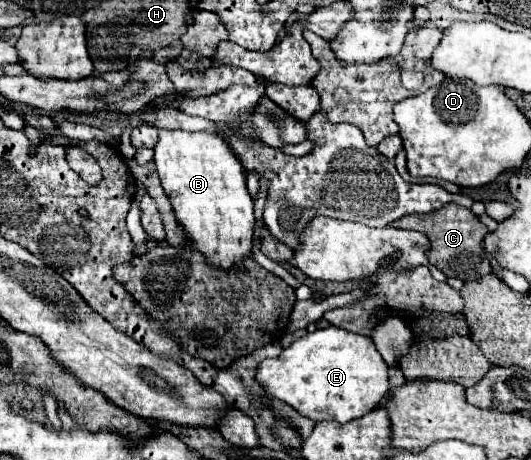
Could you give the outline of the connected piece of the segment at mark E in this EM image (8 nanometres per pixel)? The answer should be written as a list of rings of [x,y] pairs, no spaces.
[[[330,325],[326,329],[306,333],[282,353],[288,355],[262,361],[256,379],[274,399],[288,403],[300,415],[306,415],[314,421],[328,419],[348,423],[364,417],[390,391],[388,365],[376,351],[370,337]]]

